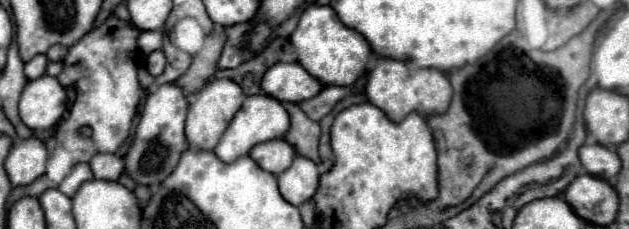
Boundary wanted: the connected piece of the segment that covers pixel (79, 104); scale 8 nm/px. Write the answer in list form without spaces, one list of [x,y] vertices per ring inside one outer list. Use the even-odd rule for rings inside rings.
[[[110,16],[102,26],[78,40],[64,58],[64,70],[58,80],[62,86],[76,86],[76,100],[70,116],[58,126],[56,140],[62,148],[72,152],[74,162],[88,162],[98,152],[116,152],[130,134],[134,112],[146,94],[136,76],[136,36],[138,32],[126,22]],[[82,126],[92,128],[90,138],[78,134]]]

